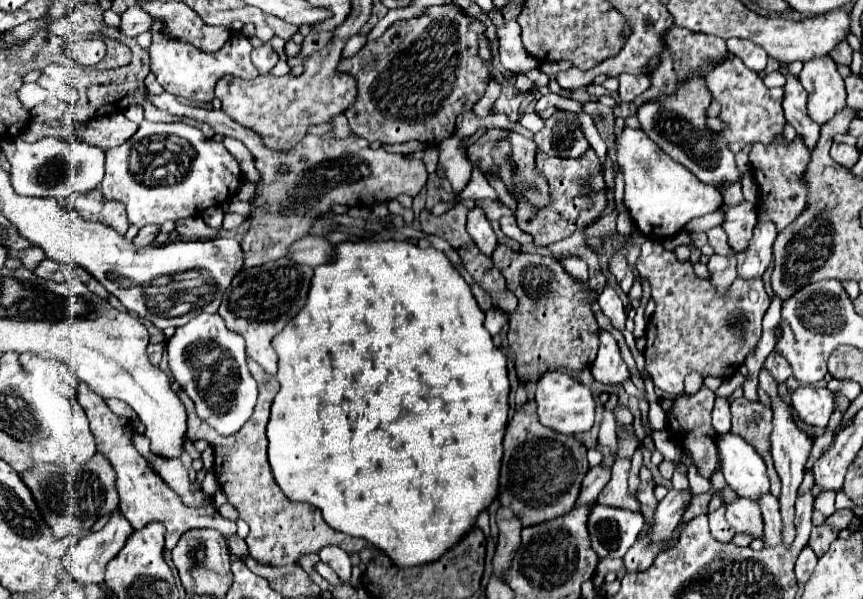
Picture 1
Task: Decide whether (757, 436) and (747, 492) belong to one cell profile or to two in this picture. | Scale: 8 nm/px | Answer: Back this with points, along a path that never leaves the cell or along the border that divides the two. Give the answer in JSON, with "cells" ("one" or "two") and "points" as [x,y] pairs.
{"cells":"two","points":[[731,431],[731,433],[739,435],[748,444],[754,446],[756,452],[764,459],[770,481],[769,493]]}

